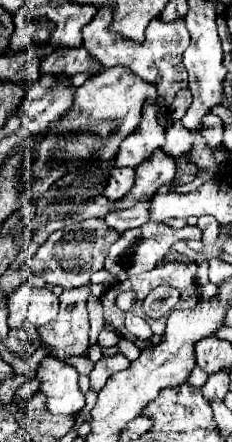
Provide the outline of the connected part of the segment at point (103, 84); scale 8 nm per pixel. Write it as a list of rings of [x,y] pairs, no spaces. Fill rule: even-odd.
[[[122,66],[106,68],[106,70],[90,76],[80,88],[76,88],[70,112],[66,116],[62,116],[56,124],[64,132],[84,132],[98,122],[114,120],[122,128],[122,138],[124,138],[126,134],[130,134],[138,128],[142,106],[144,106],[144,102],[150,104],[150,100],[156,96],[154,92],[156,92],[154,86],[152,88],[144,86],[144,80],[138,78],[136,74],[132,74],[130,70],[126,70]]]

